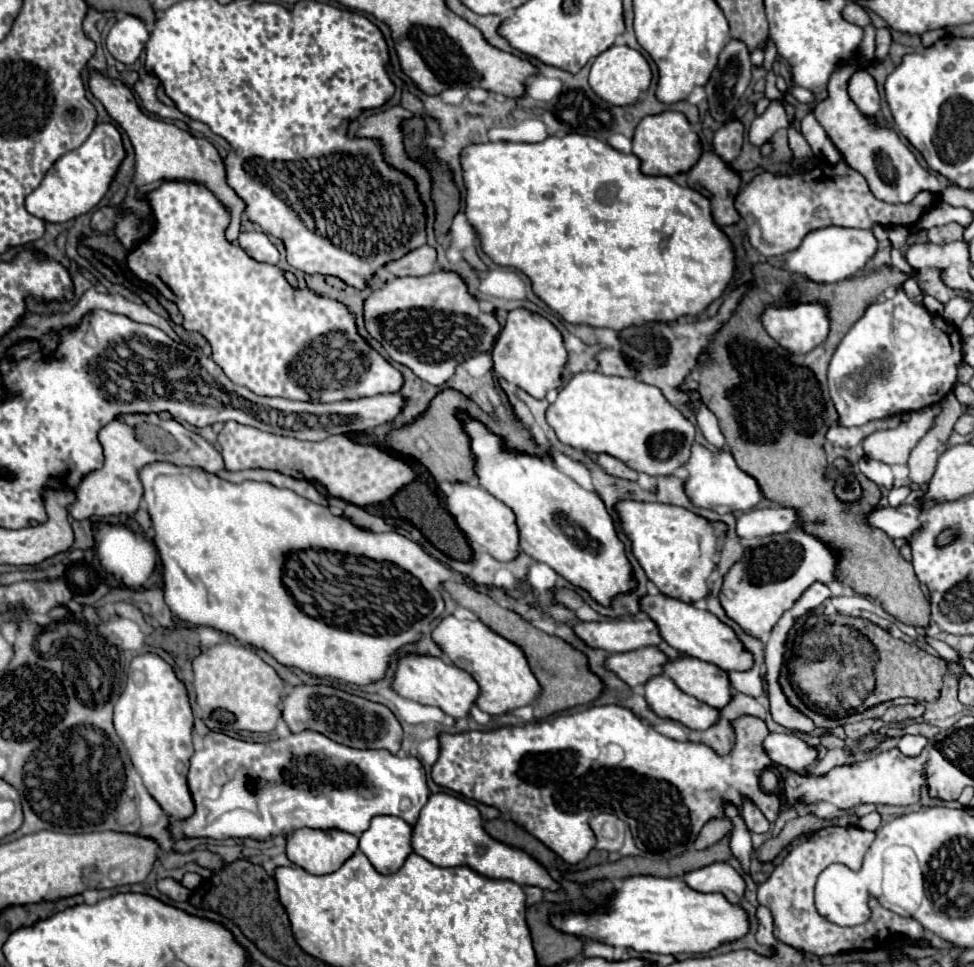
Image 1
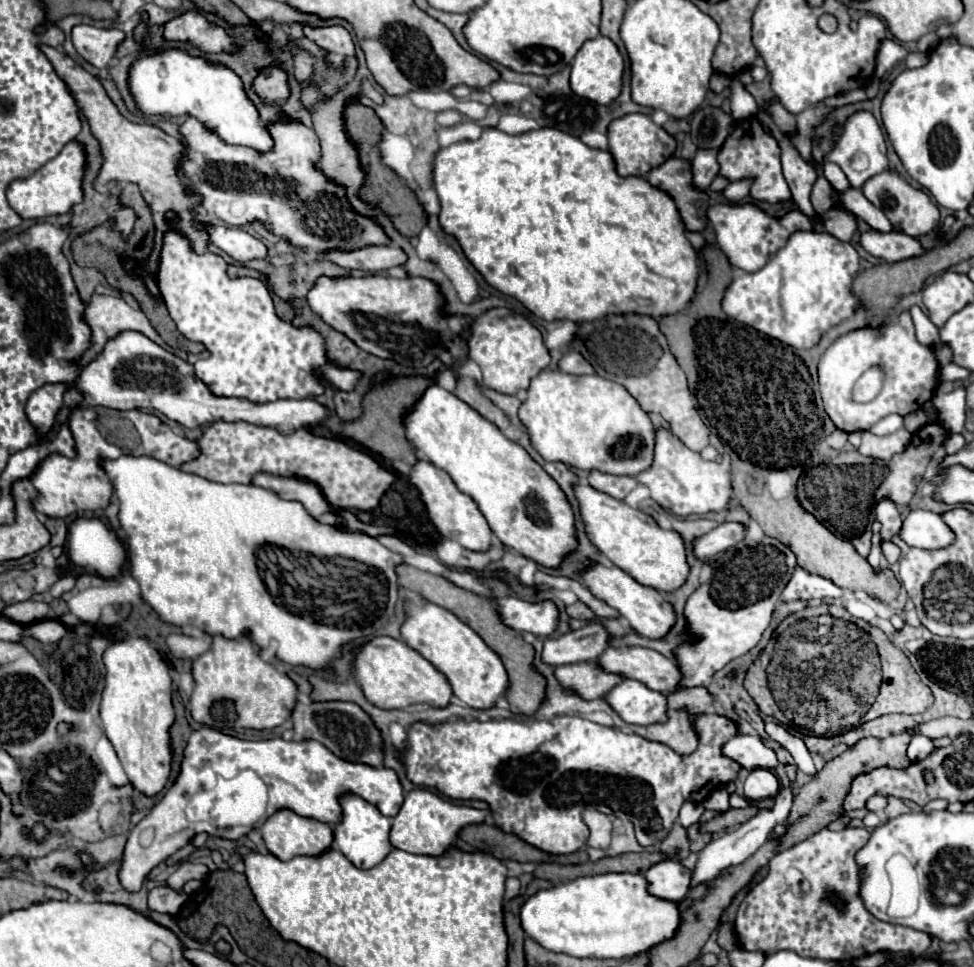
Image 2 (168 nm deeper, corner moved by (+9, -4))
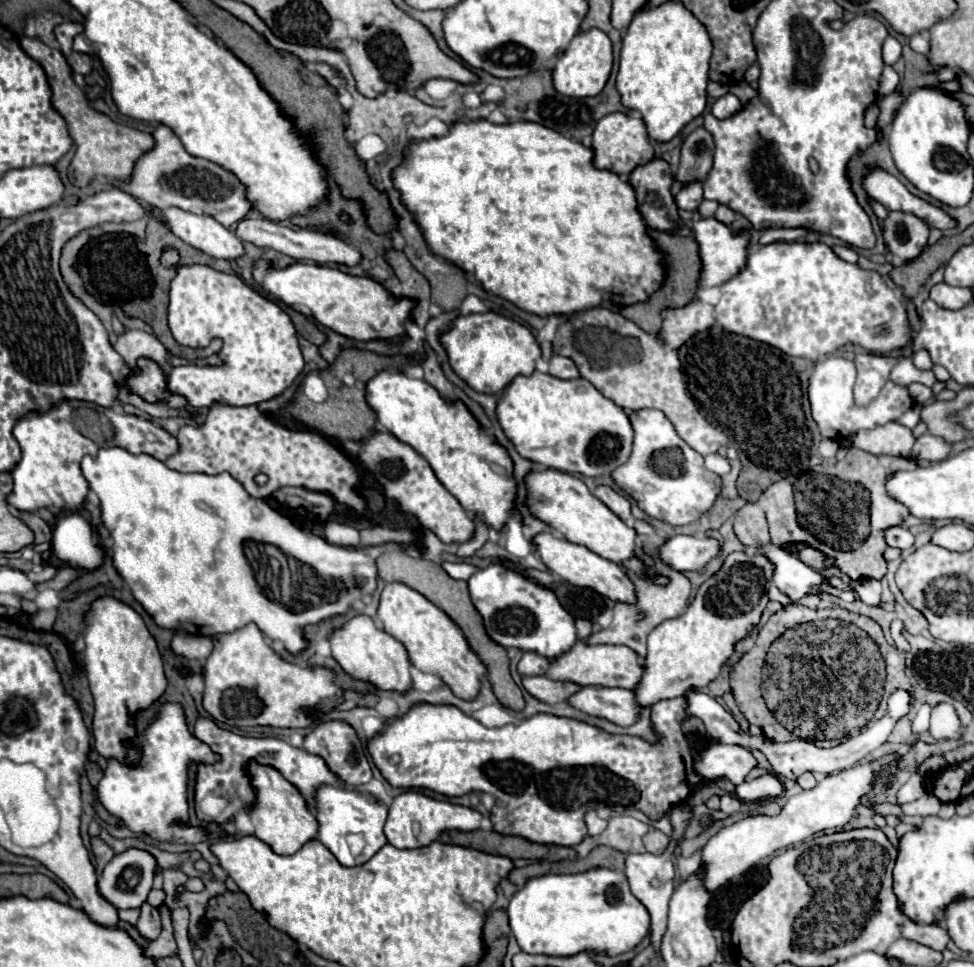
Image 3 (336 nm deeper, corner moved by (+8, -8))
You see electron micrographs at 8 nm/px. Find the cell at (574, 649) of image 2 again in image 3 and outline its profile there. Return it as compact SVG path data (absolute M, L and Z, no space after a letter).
M525 652L517 664L517 672L521 676L539 676L539 674L545 674L547 668L549 668L549 660L535 654L535 652Z

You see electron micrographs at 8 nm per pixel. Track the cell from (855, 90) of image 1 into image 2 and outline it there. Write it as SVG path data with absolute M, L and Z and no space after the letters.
M858 110L854 112L848 122L844 124L844 132L842 132L842 138L840 142L836 144L836 148L826 156L826 160L838 164L842 168L842 172L846 174L848 182L852 188L862 188L862 184L880 174L882 170L890 168L888 164L888 158L886 158L886 144L884 144L884 136L882 136L882 130L876 122L876 118L872 116L872 112L868 110Z

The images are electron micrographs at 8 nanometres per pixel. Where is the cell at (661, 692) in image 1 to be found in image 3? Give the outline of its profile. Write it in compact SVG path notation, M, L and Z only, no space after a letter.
M579 688L567 704L583 714L605 718L617 726L631 726L641 712L635 694L625 688Z

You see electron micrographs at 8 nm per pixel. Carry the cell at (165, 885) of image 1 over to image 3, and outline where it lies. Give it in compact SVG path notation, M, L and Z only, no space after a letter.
M143 904L141 906L141 918L139 918L139 924L137 924L137 930L139 934L145 938L145 940L153 940L157 936L145 936L145 930L147 932L159 932L161 928L161 920L159 920L159 912L149 906L149 904Z

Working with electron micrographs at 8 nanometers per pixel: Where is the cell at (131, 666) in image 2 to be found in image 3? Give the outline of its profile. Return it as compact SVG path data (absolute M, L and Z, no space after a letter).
M113 596L95 598L83 614L83 658L89 690L95 700L93 736L95 750L103 758L119 758L125 764L137 764L141 752L127 750L123 740L135 738L135 728L129 724L129 714L147 708L167 688L163 674L163 660L157 650L155 638L149 634L143 618L127 604Z

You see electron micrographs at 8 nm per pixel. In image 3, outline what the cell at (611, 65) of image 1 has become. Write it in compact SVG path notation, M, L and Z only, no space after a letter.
M597 28L591 30L581 30L575 34L567 50L563 50L555 58L555 66L551 70L553 84L557 92L563 92L565 96L573 98L585 98L585 96L595 96L603 90L609 74L613 68L613 50L611 50L611 40L605 32L599 32Z

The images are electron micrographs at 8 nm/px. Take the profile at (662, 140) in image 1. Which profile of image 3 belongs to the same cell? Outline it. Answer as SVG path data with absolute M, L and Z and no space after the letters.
M636 111L613 112L603 116L593 132L593 166L601 170L611 170L619 176L627 176L633 168L649 162L653 158L653 146L645 132L645 122Z

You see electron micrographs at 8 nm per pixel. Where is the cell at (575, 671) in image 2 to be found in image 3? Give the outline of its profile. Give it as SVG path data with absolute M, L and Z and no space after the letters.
M529 676L521 680L523 690L527 690L533 698L545 702L545 704L557 704L557 702L567 702L571 694L579 690L577 684L571 682L555 682L547 676Z

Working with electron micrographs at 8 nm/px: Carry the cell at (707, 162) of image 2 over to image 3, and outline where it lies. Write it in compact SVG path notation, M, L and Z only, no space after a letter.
M691 182L689 186L681 188L681 192L675 198L675 204L679 210L697 210L701 202L703 202L701 182Z

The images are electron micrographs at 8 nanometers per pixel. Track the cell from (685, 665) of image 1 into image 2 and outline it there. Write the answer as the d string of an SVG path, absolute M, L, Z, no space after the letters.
M630 646L624 652L616 652L614 648L608 648L598 658L598 664L606 672L616 672L616 674L622 674L624 678L640 680L650 690L658 690L658 692L680 690L678 664L674 664L674 660L650 648Z

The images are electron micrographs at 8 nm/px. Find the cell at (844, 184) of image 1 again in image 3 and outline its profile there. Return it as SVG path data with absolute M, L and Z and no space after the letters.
M705 218L693 222L693 236L699 246L699 258L701 258L701 272L699 272L699 284L697 284L696 295L699 299L717 305L721 297L721 291L711 291L716 286L723 285L731 276L735 276L745 266L745 254L747 254L747 232L733 234L733 230L715 218Z

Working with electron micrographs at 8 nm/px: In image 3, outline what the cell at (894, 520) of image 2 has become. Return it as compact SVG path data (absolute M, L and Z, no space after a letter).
M893 526L893 528L887 528L885 530L885 540L887 540L887 546L895 546L895 548L901 548L901 550L907 550L913 546L915 542L915 536L901 528L901 526Z

